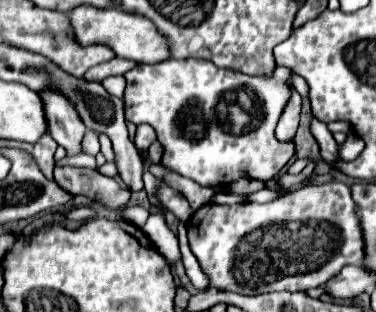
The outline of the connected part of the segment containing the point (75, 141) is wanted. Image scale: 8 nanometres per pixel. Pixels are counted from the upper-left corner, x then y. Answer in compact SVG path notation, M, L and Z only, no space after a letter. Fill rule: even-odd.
M56 92L40 96L44 100L44 110L48 116L50 136L60 146L64 146L68 158L82 154L82 138L86 134L86 128L80 116L76 116L76 110L72 110L72 104L68 104L68 100L62 96L56 96Z

